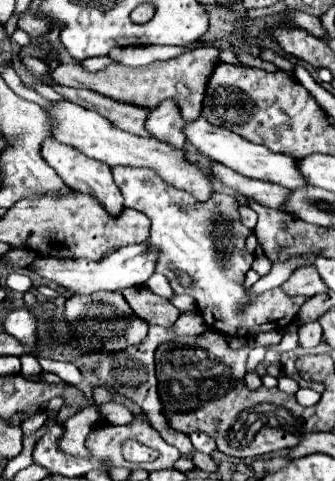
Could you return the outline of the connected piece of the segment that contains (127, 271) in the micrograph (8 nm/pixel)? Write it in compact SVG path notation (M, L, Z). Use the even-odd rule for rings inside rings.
M133 244L107 254L103 260L55 260L55 258L35 258L33 266L39 276L57 282L63 288L71 288L75 294L91 294L99 290L125 290L131 286L141 286L155 272L157 252L145 244Z

